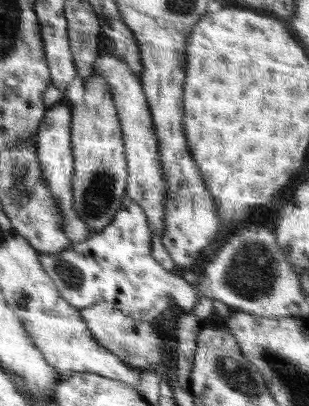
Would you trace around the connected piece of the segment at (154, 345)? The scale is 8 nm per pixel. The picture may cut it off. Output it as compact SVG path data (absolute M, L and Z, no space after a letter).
M99 302L91 307L85 307L84 310L80 310L80 316L97 343L120 357L127 365L136 367L139 371L155 370L166 378L167 366L163 362L165 345L161 343L161 334L151 326L151 322L131 319L109 302Z

